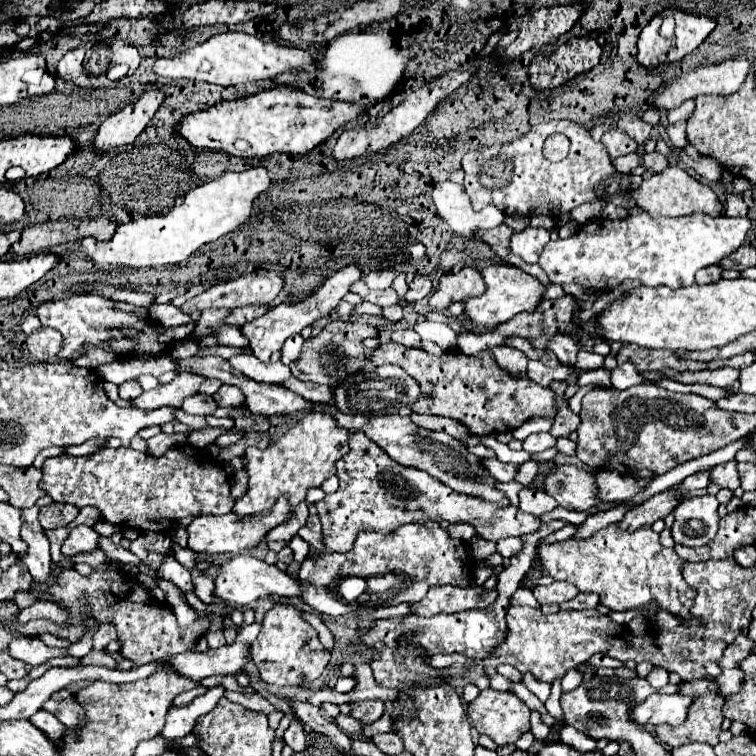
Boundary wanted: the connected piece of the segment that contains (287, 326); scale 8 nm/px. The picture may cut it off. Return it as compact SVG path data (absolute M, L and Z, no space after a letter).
M349 264L341 270L337 270L333 276L329 276L321 290L317 290L317 294L305 298L305 302L299 302L297 306L289 306L287 302L279 304L279 306L273 306L269 308L269 314L253 320L253 322L247 322L243 328L241 328L241 334L249 340L249 346L253 346L253 352L259 360L270 360L271 354L281 350L283 342L293 336L293 334L299 334L305 326L311 326L317 318L321 316L327 316L329 312L333 312L333 308L339 304L339 300L349 292L349 286L359 280L363 274L363 270L357 266L357 264Z

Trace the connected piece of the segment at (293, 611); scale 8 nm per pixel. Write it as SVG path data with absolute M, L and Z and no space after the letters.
M277 604L275 608L271 608L265 614L261 634L257 636L257 640L251 646L251 658L259 670L259 678L267 684L273 684L273 686L299 686L299 684L315 682L325 672L325 668L329 664L329 656L331 656L329 650L325 650L317 638L317 630L301 618L299 608L289 606L289 604Z

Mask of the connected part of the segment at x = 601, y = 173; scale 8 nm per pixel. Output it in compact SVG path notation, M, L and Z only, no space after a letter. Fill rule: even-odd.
M571 120L543 122L513 142L471 150L463 156L463 170L465 192L471 198L473 210L481 210L483 206L497 206L505 214L519 214L525 218L539 214L557 218L563 212L571 212L575 206L595 200L597 196L593 190L601 178L615 174L605 146L595 142L587 128ZM553 132L565 134L571 142L569 156L559 164L551 164L543 158L541 152L545 138Z

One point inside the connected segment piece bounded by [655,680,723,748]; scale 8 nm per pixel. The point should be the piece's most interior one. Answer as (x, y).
(703, 724)

